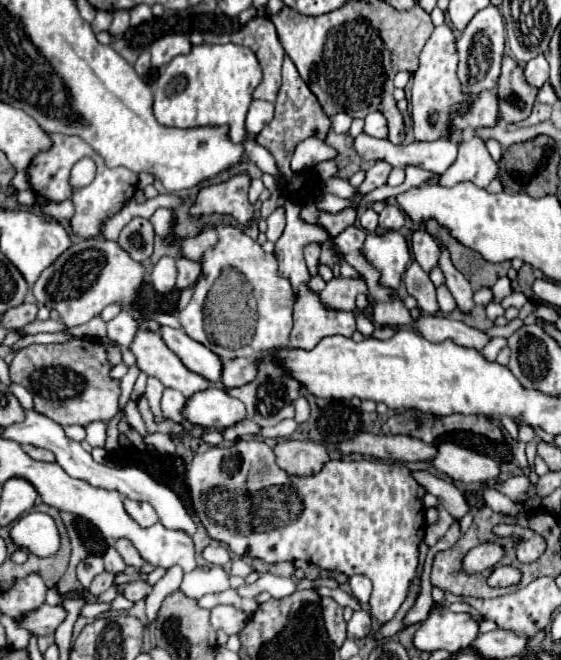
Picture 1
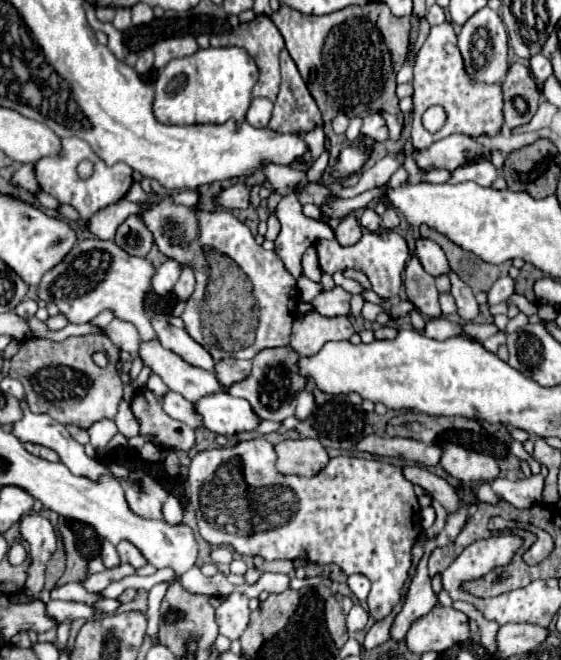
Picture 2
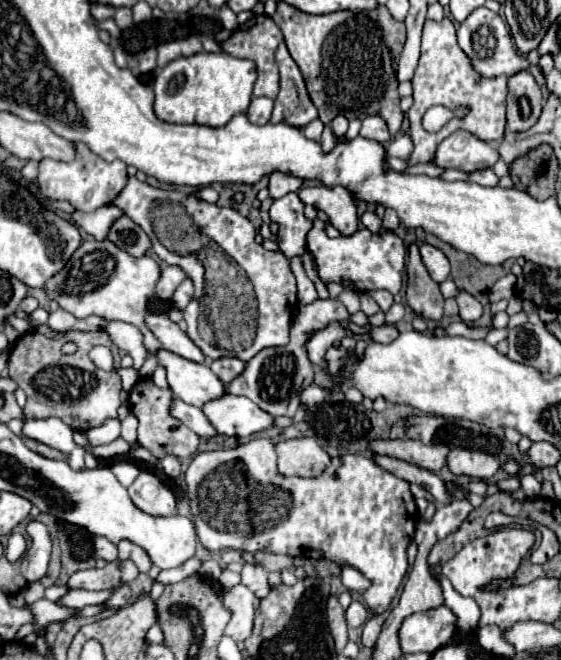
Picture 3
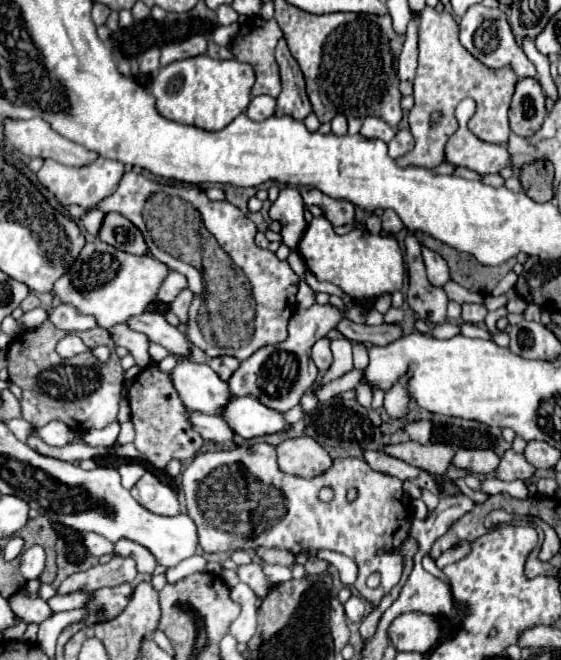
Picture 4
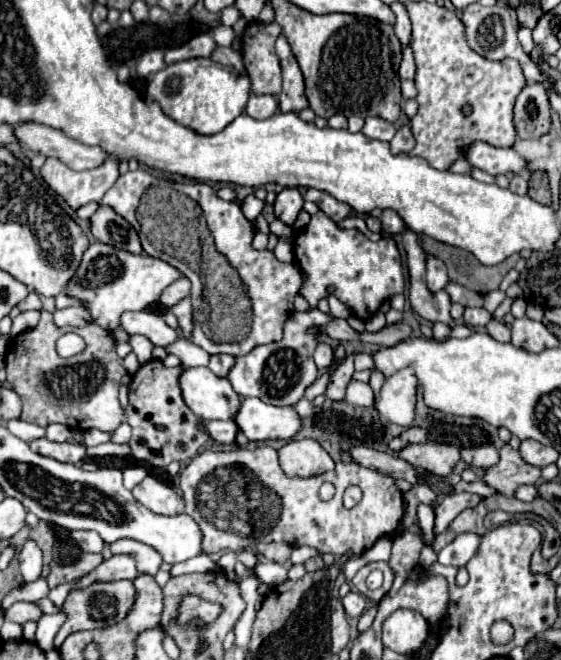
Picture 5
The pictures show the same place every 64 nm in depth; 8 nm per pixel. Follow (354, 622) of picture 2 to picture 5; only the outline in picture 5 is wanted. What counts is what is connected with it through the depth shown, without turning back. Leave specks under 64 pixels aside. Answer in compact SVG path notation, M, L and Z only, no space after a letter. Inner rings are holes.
M350 592L348 596L344 596L342 604L344 604L344 610L350 618L360 618L362 612L366 610L366 598L360 596L358 592Z

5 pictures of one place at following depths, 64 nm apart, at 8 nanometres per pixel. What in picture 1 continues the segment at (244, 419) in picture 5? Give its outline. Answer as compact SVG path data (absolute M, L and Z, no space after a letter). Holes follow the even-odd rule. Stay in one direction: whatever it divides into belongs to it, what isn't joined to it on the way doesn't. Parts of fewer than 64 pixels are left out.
M210 386L186 400L182 416L188 424L200 424L208 430L220 430L232 426L238 420L244 420L244 404L228 396L224 388Z

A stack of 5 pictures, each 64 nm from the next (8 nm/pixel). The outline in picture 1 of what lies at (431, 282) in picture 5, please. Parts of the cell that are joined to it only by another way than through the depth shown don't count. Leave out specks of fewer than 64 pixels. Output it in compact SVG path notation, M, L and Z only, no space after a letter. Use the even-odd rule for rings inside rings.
M414 230L414 234L412 234L412 252L414 252L416 262L426 272L430 272L438 264L438 256L440 256L438 242L426 230Z

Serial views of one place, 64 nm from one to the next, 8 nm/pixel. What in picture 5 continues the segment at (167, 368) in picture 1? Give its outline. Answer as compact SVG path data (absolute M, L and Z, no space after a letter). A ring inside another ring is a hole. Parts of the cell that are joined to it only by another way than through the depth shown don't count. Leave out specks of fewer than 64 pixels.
M182 368L180 390L186 406L200 418L228 420L240 406L240 396L226 378L218 378L210 368Z

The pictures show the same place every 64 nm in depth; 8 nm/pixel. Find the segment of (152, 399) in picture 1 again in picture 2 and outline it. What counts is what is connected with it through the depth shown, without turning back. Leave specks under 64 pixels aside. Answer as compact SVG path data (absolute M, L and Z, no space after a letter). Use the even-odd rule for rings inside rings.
M152 374L152 376L148 378L148 384L146 384L146 386L148 386L148 390L150 390L154 396L158 396L158 398L162 398L164 392L168 390L166 384L164 384L164 382L160 380L160 376L156 376L156 374Z

